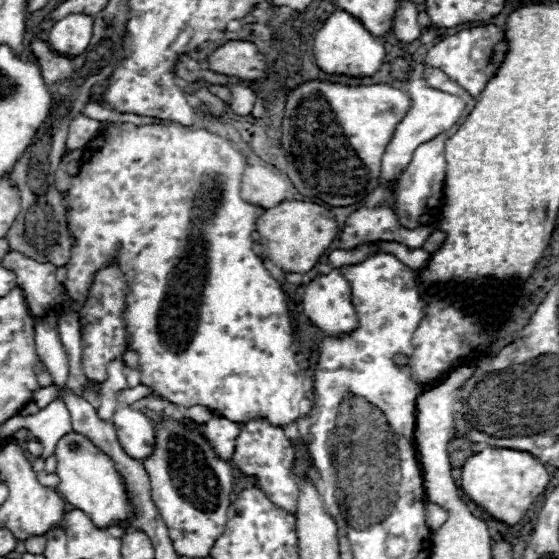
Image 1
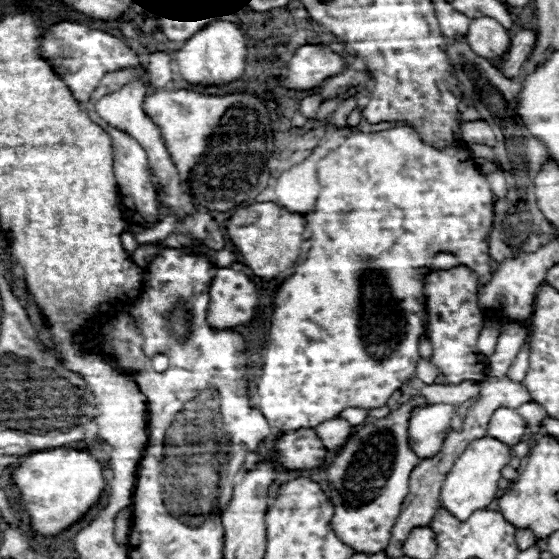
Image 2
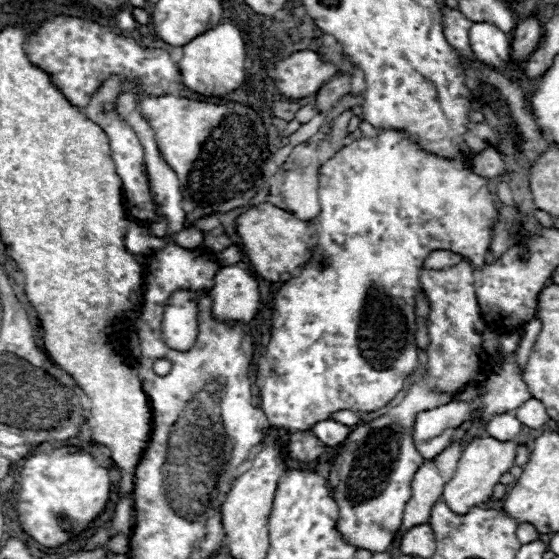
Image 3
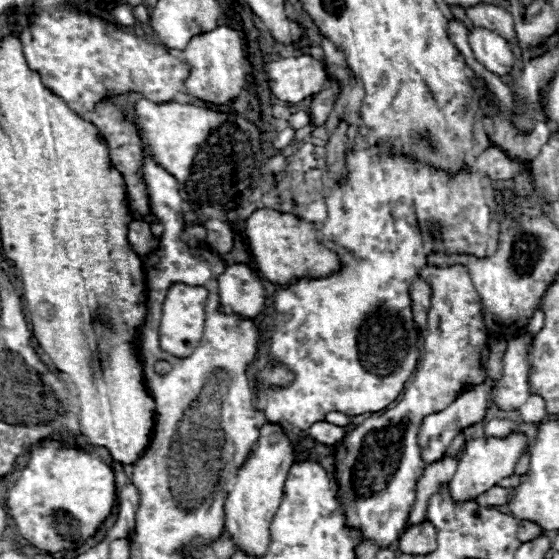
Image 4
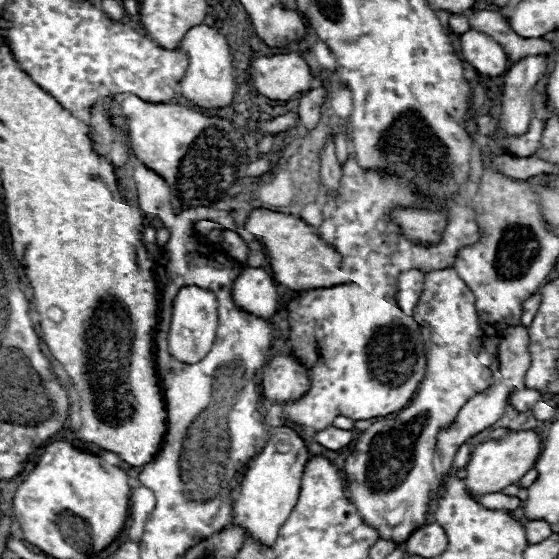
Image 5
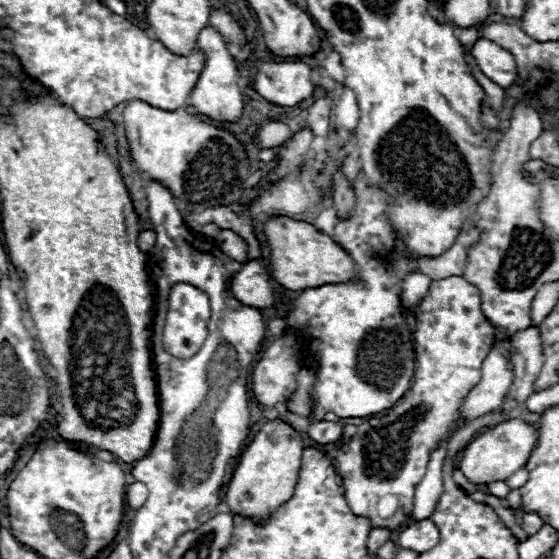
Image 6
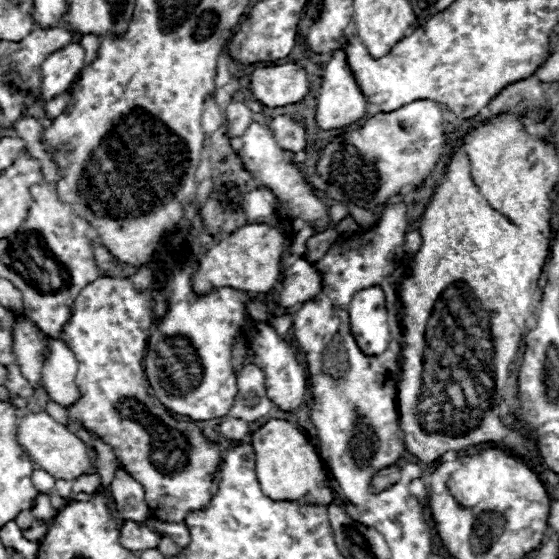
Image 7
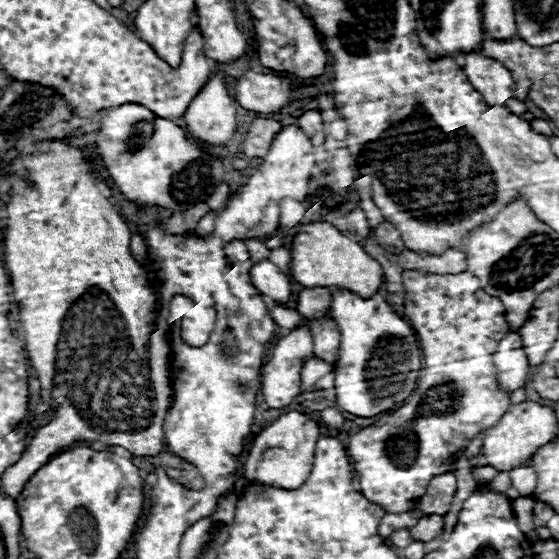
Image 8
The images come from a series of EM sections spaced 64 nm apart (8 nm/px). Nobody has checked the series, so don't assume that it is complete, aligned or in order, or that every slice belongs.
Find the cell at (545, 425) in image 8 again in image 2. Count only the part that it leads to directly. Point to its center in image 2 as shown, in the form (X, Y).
(472, 485)

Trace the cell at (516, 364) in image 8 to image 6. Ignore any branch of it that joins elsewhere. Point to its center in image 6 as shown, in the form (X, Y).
(486, 397)

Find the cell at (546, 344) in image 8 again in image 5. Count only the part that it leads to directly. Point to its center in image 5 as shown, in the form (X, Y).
(515, 359)

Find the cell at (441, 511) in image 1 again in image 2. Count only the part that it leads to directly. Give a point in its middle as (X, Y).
(124, 521)

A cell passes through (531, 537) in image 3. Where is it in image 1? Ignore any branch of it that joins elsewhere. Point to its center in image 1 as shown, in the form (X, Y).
(35, 546)

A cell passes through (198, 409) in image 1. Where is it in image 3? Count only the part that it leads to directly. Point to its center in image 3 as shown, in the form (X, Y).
(348, 418)

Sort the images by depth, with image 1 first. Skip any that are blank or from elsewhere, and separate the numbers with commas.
1, 2, 3, 4, 5, 6, 7, 8

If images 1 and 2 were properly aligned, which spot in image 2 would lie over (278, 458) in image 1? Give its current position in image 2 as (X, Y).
(280, 458)

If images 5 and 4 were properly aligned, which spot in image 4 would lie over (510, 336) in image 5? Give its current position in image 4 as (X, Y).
(519, 340)

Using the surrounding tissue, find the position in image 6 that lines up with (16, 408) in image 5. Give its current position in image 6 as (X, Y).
(7, 404)

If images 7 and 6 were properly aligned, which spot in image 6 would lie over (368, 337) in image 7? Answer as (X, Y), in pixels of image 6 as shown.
(190, 337)

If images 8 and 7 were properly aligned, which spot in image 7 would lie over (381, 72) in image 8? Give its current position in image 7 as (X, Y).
(169, 67)

